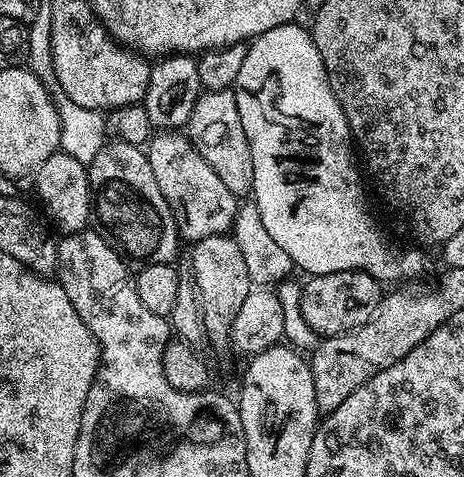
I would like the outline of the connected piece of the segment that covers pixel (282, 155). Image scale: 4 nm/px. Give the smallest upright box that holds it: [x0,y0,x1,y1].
[232,22,426,281]

